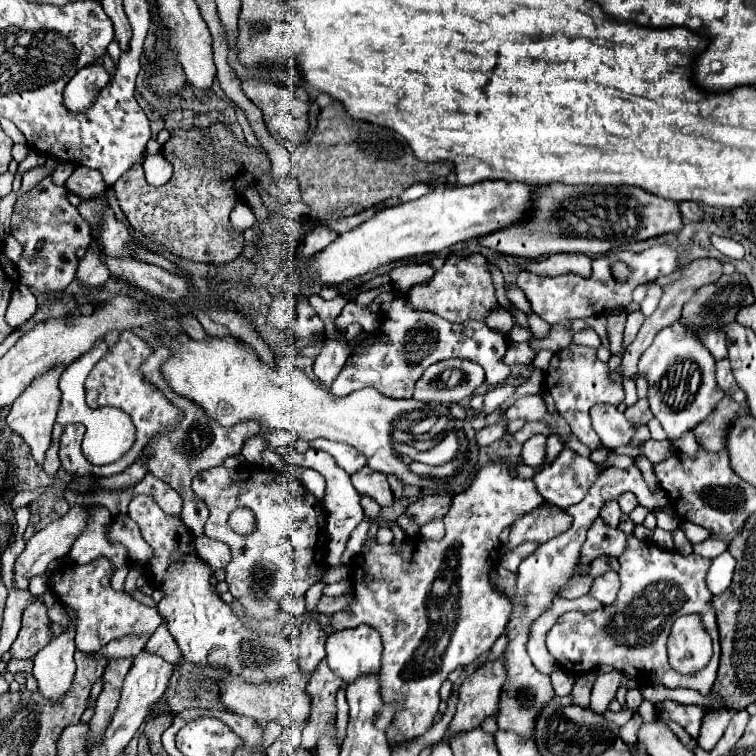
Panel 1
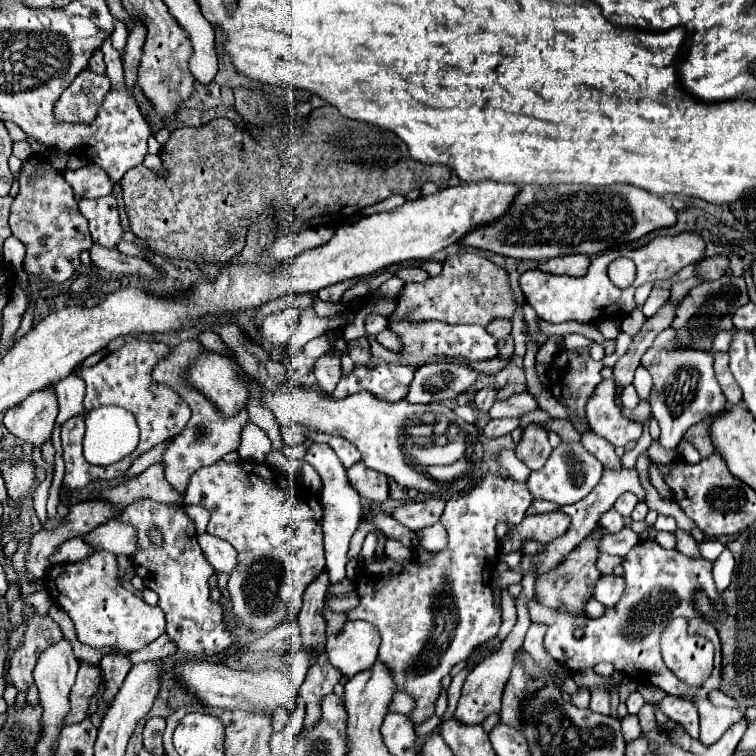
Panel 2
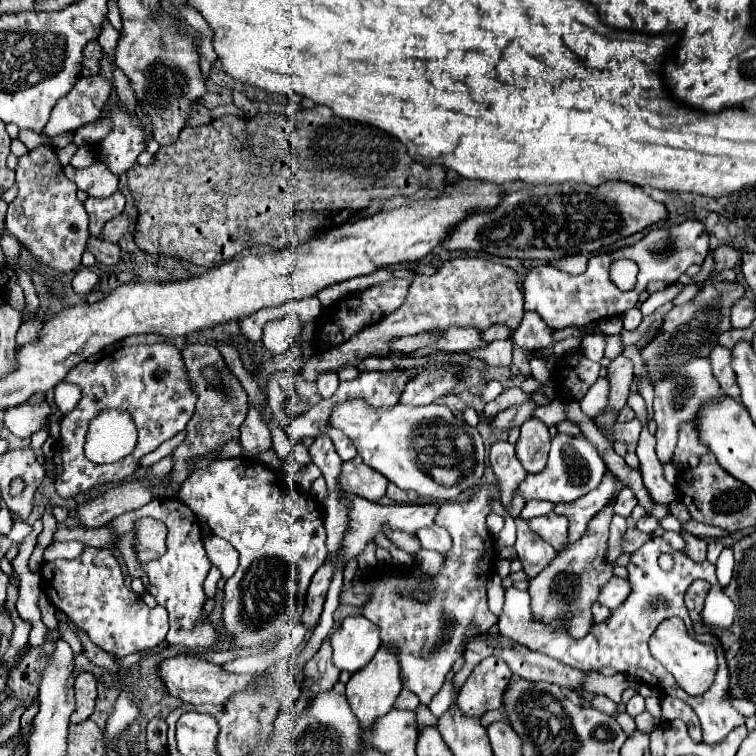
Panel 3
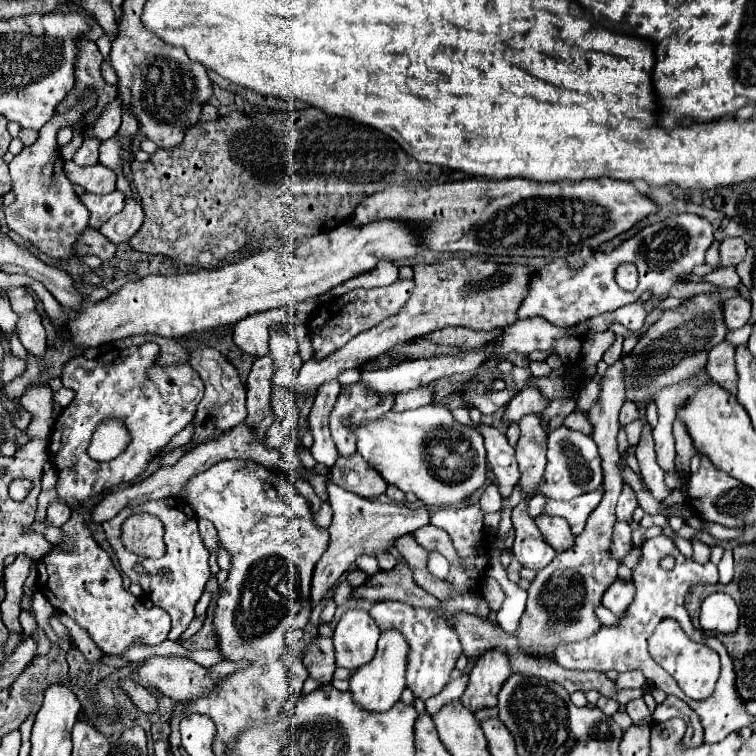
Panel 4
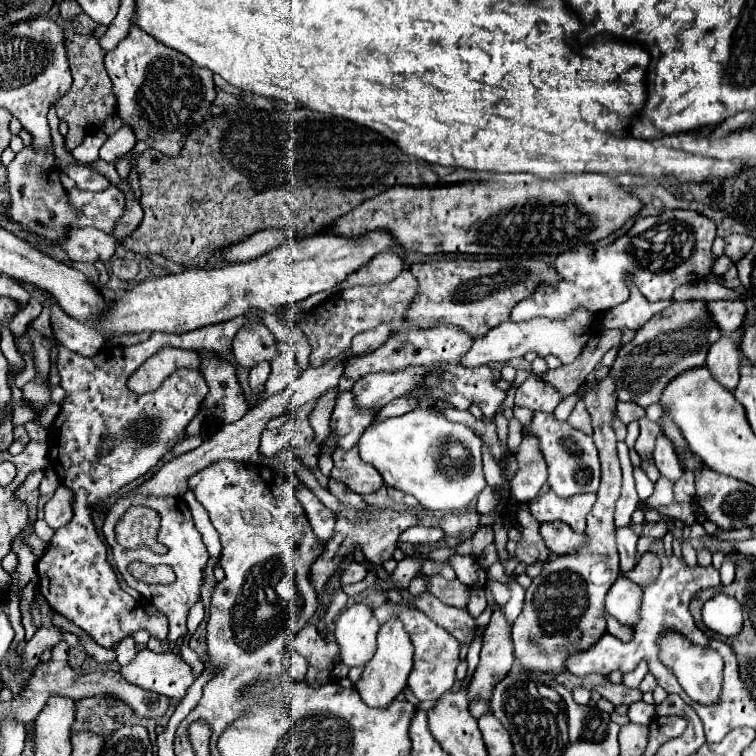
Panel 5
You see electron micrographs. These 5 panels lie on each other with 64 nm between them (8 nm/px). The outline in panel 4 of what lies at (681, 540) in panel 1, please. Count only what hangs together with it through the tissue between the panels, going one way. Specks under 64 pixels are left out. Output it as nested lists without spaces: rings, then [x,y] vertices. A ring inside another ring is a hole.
[[[692,540],[692,546],[694,546],[694,560],[696,562],[700,562],[700,564],[704,564],[704,562],[708,562],[710,560],[710,546],[706,546],[704,542],[700,542],[700,540]]]

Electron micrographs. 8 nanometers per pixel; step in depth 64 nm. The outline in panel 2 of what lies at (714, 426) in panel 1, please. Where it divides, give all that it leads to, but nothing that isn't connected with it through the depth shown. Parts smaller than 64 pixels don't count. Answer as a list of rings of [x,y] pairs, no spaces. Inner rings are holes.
[[[706,418],[704,422],[698,422],[694,424],[692,428],[688,428],[688,432],[682,436],[682,442],[688,442],[692,444],[700,456],[710,456],[714,452],[714,446],[710,442],[710,436],[708,436],[708,424],[710,424],[712,418]]]

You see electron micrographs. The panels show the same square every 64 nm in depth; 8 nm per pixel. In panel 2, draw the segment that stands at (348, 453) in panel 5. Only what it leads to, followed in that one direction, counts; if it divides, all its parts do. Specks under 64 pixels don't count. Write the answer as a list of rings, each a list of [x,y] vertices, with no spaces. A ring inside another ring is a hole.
[[[356,462],[346,470],[350,486],[366,500],[380,504],[388,498],[388,478],[380,472],[366,468],[362,462]]]

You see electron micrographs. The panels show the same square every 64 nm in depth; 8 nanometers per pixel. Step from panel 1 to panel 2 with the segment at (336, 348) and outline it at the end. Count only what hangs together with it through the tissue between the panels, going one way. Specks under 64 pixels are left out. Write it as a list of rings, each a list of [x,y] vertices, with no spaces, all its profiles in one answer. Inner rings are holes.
[[[318,358],[316,366],[314,366],[314,374],[318,380],[318,386],[322,392],[326,392],[328,396],[334,392],[338,380],[340,380],[340,360],[332,360],[332,358]]]

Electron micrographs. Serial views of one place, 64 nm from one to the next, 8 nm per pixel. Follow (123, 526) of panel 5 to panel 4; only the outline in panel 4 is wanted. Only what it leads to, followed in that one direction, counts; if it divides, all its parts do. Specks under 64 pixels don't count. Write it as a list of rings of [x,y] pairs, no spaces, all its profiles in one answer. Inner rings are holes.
[[[136,512],[126,518],[122,524],[122,544],[140,556],[150,556],[150,558],[160,558],[166,552],[166,546],[162,542],[164,528],[158,516],[146,514],[146,512]]]

